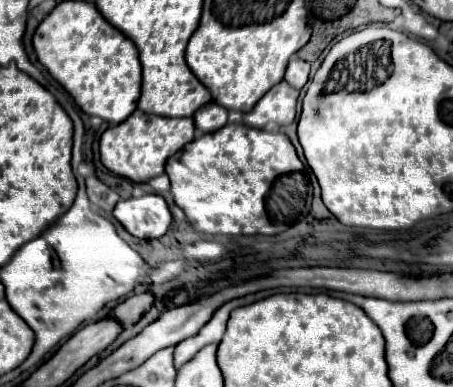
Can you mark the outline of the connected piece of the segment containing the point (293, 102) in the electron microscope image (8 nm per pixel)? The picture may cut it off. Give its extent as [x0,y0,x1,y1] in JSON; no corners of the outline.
[243,80,299,128]

